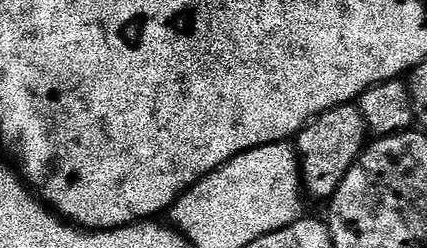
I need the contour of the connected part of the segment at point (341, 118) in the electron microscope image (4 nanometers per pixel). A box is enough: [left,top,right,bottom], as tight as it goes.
[294,103,369,202]

